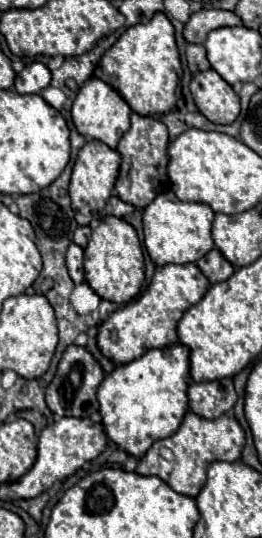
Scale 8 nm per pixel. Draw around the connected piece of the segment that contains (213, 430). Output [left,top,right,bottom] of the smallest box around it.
[136,412,246,498]

